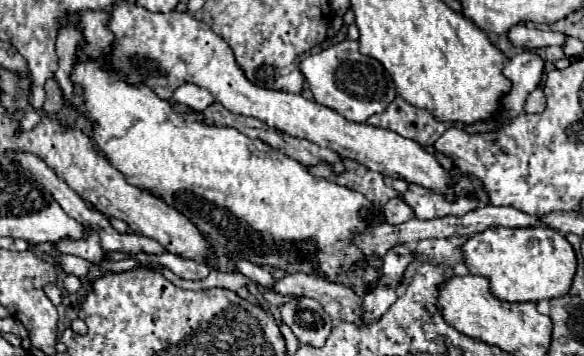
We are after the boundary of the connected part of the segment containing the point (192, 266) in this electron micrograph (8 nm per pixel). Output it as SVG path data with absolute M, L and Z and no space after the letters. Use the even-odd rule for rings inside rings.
M140 254L140 256L134 256L138 258L140 262L144 260L152 260L152 262L160 262L164 268L172 270L176 276L180 278L186 278L186 280L204 280L208 274L210 274L210 266L206 262L196 262L196 260L186 260L182 256L176 256L176 254L162 254L162 256L146 256L146 254Z

